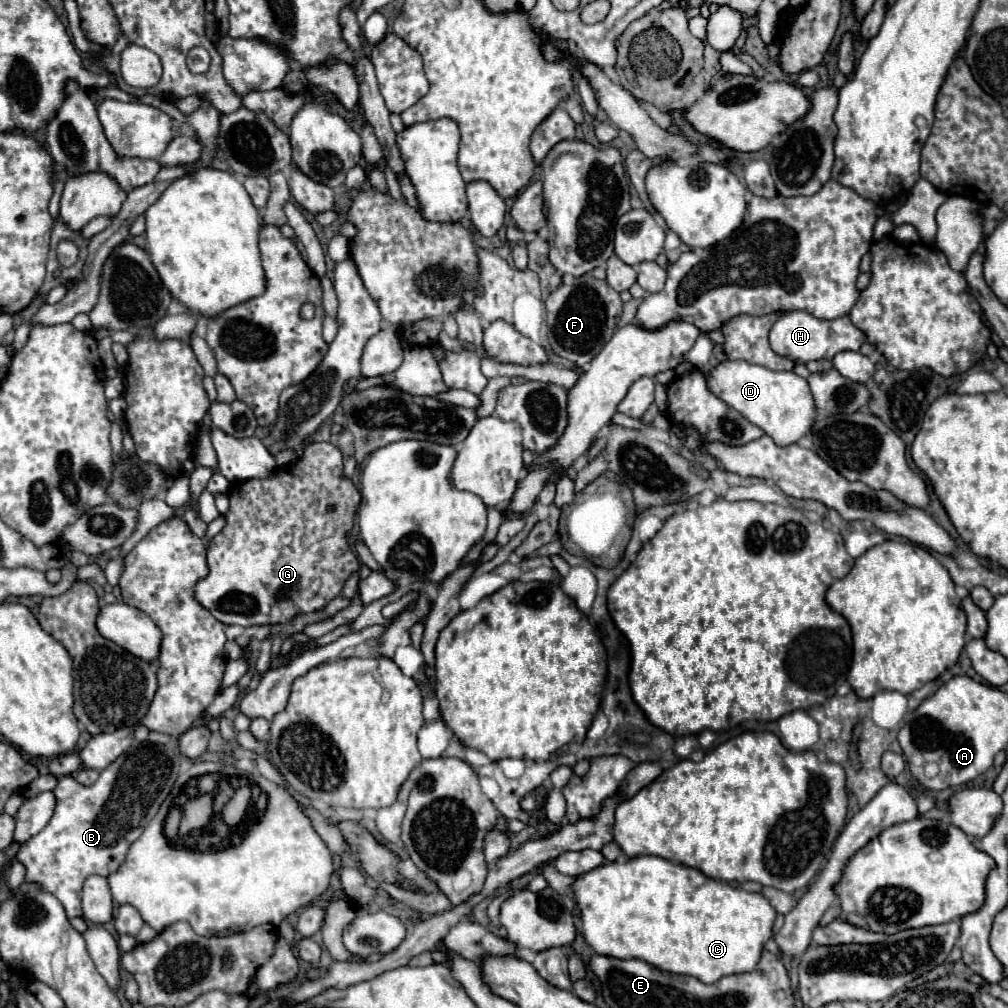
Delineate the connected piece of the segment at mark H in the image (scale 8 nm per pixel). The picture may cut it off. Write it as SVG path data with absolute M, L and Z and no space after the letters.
M789 311L785 313L771 329L769 343L771 349L783 357L789 357L797 363L809 363L813 359L833 359L841 351L859 351L861 345L867 341L865 333L857 329L849 315L837 317L833 321L817 319L805 311Z

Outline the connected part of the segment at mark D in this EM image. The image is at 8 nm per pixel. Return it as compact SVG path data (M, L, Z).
M725 359L709 371L707 377L709 389L721 397L729 407L747 417L753 425L761 427L777 445L791 445L805 437L815 421L813 395L803 377L793 371L771 371L761 365L747 361L729 361Z

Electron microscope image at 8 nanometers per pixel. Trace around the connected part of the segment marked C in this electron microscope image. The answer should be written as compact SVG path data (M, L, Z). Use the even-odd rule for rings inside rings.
M635 857L635 859L627 859L627 861L615 861L615 863L607 863L601 865L581 877L575 879L573 883L573 893L575 893L575 901L583 913L583 937L585 941L593 947L593 951L597 955L605 955L605 957L615 957L615 959L641 959L661 971L669 971L669 973L677 973L677 975L691 975L703 983L715 983L725 975L733 975L733 973L749 973L757 967L761 953L763 953L763 945L773 937L773 923L777 917L777 911L773 911L771 903L767 897L763 897L761 893L749 893L745 889L739 887L731 887L729 883L723 881L715 881L705 877L701 871L693 869L693 867L685 867L685 865L677 865L671 863L663 857Z

